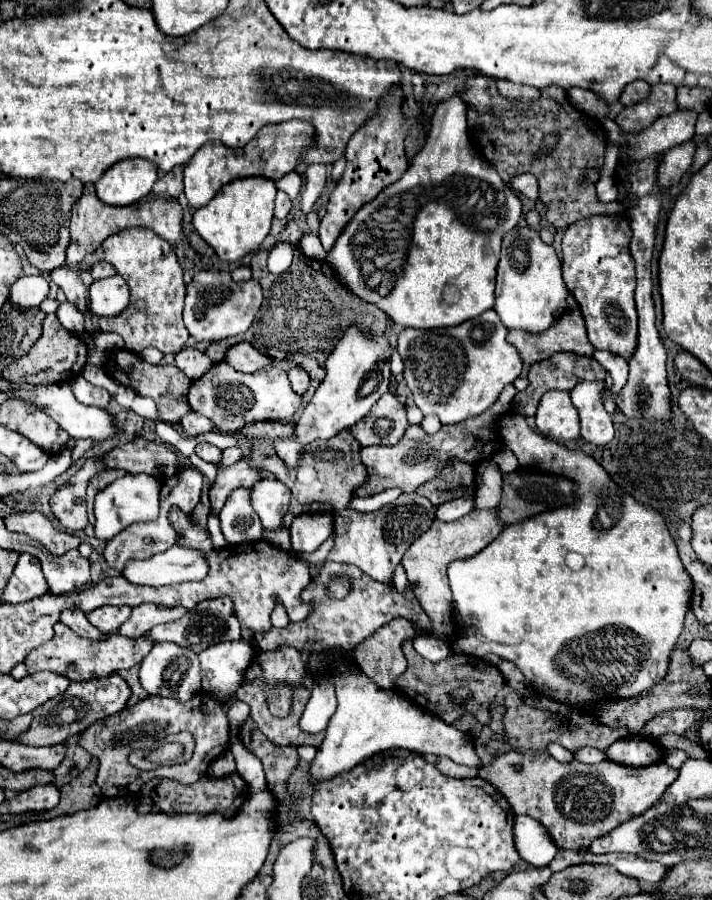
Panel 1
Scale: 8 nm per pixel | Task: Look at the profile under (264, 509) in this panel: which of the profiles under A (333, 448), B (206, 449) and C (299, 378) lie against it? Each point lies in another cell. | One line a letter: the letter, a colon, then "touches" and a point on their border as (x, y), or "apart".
A: touches (283, 484)
B: apart
C: apart

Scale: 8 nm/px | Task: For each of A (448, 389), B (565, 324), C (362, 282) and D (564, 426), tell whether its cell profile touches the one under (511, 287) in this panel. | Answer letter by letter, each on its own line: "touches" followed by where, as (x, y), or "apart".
A: touches (500, 319)
B: touches (544, 330)
C: touches (498, 262)
D: apart

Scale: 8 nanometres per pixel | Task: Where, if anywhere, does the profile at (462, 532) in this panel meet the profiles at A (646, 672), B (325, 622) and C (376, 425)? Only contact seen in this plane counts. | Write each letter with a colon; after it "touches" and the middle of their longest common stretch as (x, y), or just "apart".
A: touches (449, 585)
B: touches (421, 606)
C: apart

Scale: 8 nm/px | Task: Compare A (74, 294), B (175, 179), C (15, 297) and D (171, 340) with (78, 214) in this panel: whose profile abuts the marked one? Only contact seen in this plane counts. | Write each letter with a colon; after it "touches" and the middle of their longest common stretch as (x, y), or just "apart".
A: touches (70, 266)
B: touches (164, 194)
C: apart
D: touches (140, 226)

